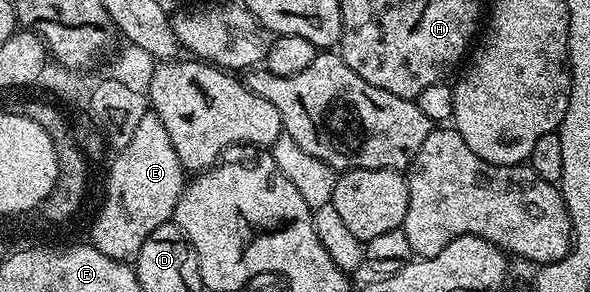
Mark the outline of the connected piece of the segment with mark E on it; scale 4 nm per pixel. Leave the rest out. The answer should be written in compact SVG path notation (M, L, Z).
M148 113L144 121L140 121L132 141L128 141L128 145L124 145L124 149L113 157L114 164L106 175L106 196L103 197L102 208L90 227L88 239L96 249L100 249L100 253L119 261L130 261L157 227L173 220L178 199L182 196L184 168L180 157L176 157L176 149L172 149L172 141L168 137L168 131L164 129L164 121L160 121L160 117L153 113Z

